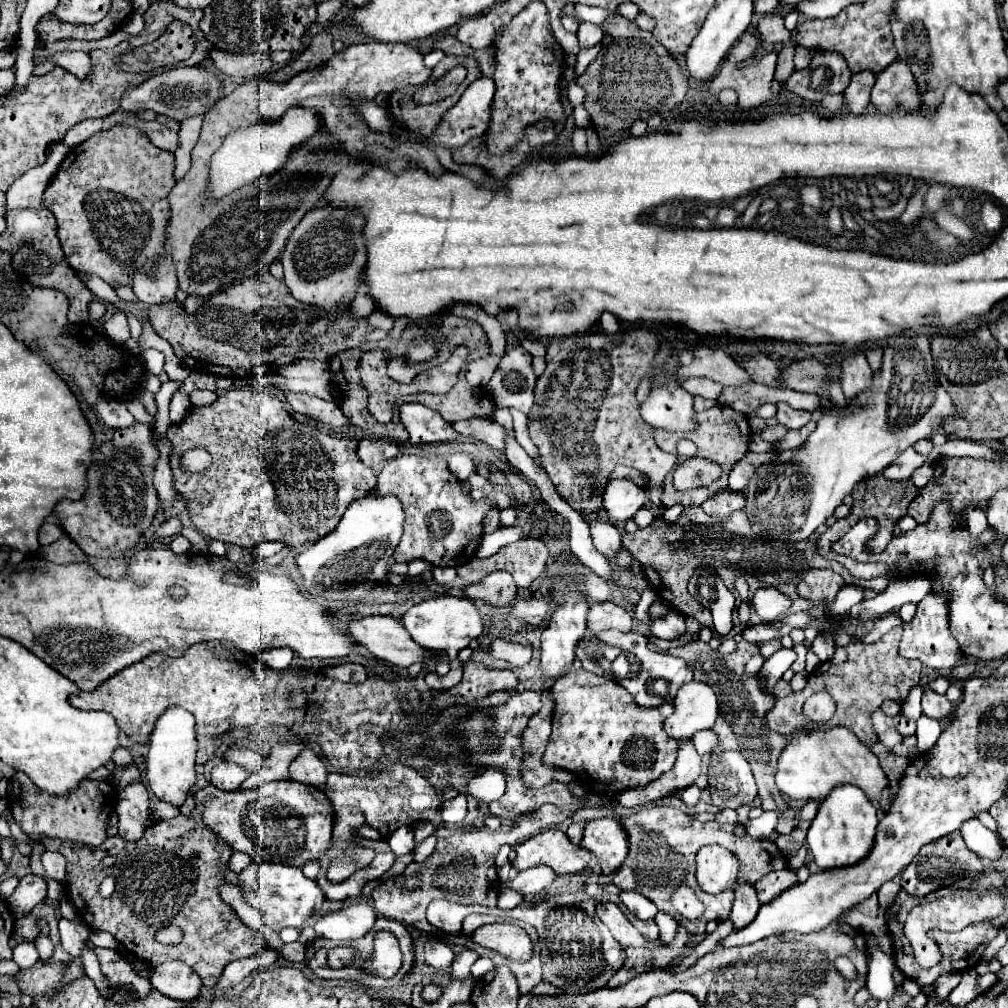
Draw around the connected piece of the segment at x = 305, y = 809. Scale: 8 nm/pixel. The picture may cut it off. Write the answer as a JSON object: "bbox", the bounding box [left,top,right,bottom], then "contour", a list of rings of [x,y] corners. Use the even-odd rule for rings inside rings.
{"bbox":[193,779,335,867],"contour":[[[291,779],[263,783],[253,791],[219,791],[207,785],[199,789],[193,799],[201,807],[203,821],[215,837],[225,841],[233,851],[247,853],[259,865],[281,863],[303,867],[309,861],[319,861],[331,849],[335,809],[317,787]],[[207,789],[211,789],[209,799]]]}

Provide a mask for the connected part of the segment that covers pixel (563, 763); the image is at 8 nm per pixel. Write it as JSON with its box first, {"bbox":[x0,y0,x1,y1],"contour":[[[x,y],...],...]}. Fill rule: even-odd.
{"bbox":[541,667,693,795],"contour":[[[573,667],[569,673],[557,677],[555,683],[551,685],[551,695],[555,701],[555,709],[551,715],[553,733],[551,733],[551,739],[547,743],[547,749],[541,761],[543,765],[561,767],[561,769],[571,771],[581,783],[581,787],[593,793],[617,795],[623,789],[647,785],[649,781],[657,779],[661,773],[673,769],[679,747],[685,741],[693,741],[693,739],[669,737],[663,729],[663,717],[659,715],[655,707],[641,709],[635,703],[635,699],[629,695],[629,691],[625,691],[625,687],[621,687],[613,679],[589,673],[579,667]]]}

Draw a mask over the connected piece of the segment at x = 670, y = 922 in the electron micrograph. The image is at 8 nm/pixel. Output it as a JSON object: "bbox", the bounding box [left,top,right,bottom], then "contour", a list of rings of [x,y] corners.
{"bbox":[655,911,677,945],"contour":[[[659,911],[659,913],[655,915],[655,923],[657,923],[657,927],[659,927],[659,941],[661,941],[661,945],[667,945],[667,943],[675,937],[677,919],[675,919],[673,915],[669,915],[669,913]]]}

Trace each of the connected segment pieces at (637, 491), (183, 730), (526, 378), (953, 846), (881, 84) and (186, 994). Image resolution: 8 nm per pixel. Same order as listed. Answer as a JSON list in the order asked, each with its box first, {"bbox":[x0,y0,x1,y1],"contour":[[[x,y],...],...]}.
[{"bbox":[603,479,645,521],"contour":[[[611,479],[603,489],[603,509],[611,521],[629,521],[645,503],[645,489],[629,479]]]},{"bbox":[147,707,197,807],"contour":[[[169,707],[155,725],[149,741],[149,755],[147,755],[147,779],[153,795],[161,801],[167,801],[175,807],[181,807],[195,785],[195,751],[197,751],[197,737],[195,737],[195,719],[189,711],[181,707]]]},{"bbox":[489,347,537,415],"contour":[[[517,347],[507,351],[501,359],[489,381],[489,391],[497,407],[513,407],[529,415],[535,383],[537,375],[531,365],[531,355],[523,347]]]},{"bbox":[901,837,983,897],"contour":[[[941,837],[937,839],[935,845],[925,845],[919,855],[911,861],[911,865],[901,873],[901,889],[907,891],[909,895],[915,895],[915,897],[925,897],[927,893],[935,891],[935,889],[941,889],[941,887],[947,887],[947,885],[953,885],[955,881],[963,879],[963,877],[977,877],[981,871],[983,871],[983,861],[967,849],[967,845],[957,845],[953,839],[949,837]]]},{"bbox":[871,61,921,113],"contour":[[[895,61],[877,75],[871,103],[879,113],[891,113],[895,109],[915,111],[919,107],[921,95],[905,61]]]},{"bbox":[151,961,201,1001],"contour":[[[169,961],[151,971],[151,985],[159,993],[179,1001],[195,1001],[201,993],[201,979],[185,963]]]}]

